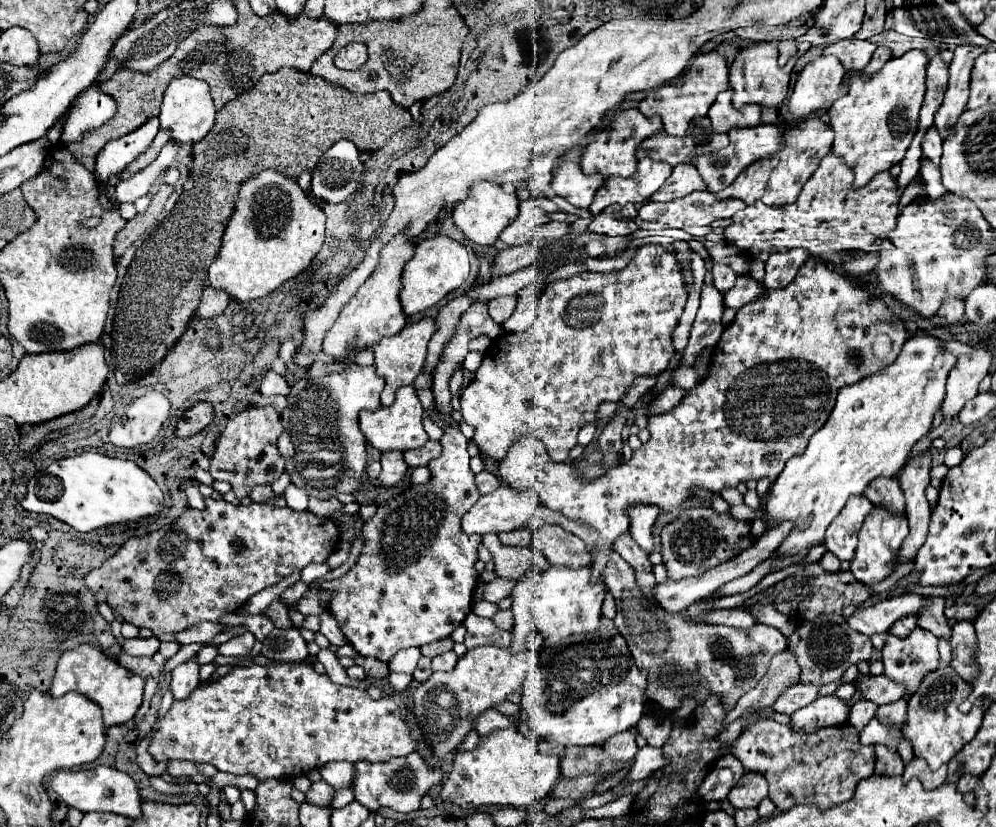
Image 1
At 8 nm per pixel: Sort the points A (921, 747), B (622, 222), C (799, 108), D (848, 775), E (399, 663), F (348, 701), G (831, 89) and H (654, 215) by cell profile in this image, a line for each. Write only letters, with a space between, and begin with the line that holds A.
A
B
C G
D
E
F
H

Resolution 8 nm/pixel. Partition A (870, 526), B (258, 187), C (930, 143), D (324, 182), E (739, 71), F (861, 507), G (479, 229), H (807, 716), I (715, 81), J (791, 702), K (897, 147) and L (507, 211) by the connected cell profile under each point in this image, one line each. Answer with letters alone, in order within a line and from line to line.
A
B
C
D
E
F
G L
H
I
J
K

